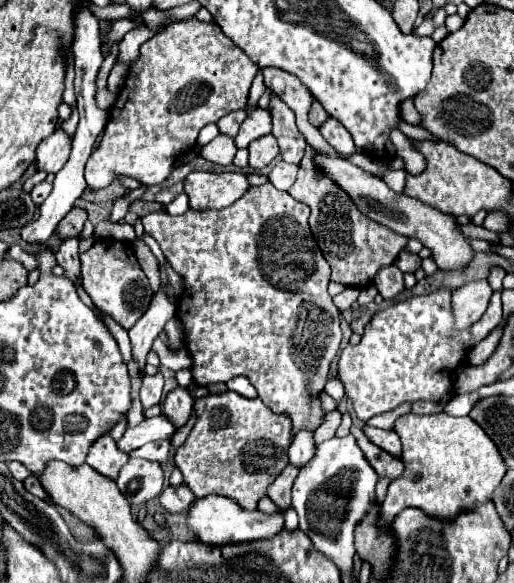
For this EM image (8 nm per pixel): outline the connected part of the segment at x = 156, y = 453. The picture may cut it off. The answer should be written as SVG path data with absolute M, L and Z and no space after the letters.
M165 438L165 440L157 440L157 442L151 442L151 444L145 444L145 446L137 448L137 450L133 450L129 456L145 458L145 460L159 462L159 464L167 464L169 462L169 450L171 450L171 440Z

